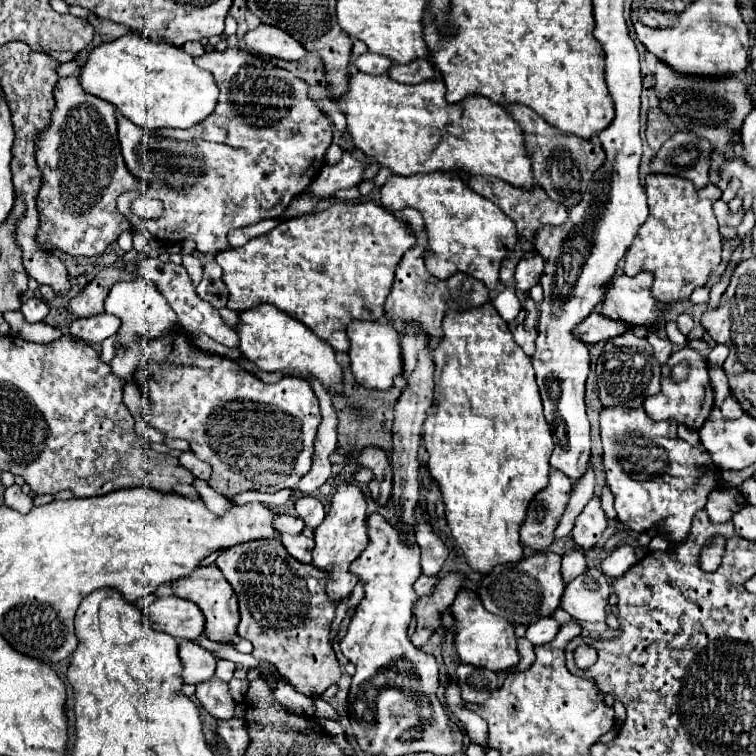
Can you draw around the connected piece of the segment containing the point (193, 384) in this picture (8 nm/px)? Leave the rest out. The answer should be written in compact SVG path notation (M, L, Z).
M170 332L154 342L148 342L146 348L144 348L144 354L148 358L148 362L136 372L136 380L144 386L146 394L148 394L148 410L150 410L150 424L160 430L162 434L166 434L168 438L182 438L190 444L190 450L204 462L208 462L212 466L212 476L208 480L208 484L220 492L220 494L240 494L240 492L246 492L246 490L258 490L258 492L278 492L282 488L288 488L288 490L296 490L300 478L304 474L310 472L310 466L312 466L312 456L314 456L314 438L316 438L316 428L320 424L320 406L318 406L318 398L316 394L312 392L310 388L310 382L304 380L304 378L296 378L296 376L284 376L282 380L278 380L276 384L264 384L262 380L258 380L254 374L250 372L244 372L234 360L230 358L224 358L224 356L210 356L206 352L200 352L196 350L190 342L188 342L188 336L182 334L182 332Z

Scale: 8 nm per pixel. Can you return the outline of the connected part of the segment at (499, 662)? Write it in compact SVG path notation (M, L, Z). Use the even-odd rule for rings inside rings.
M460 590L454 604L452 604L452 612L456 616L454 650L456 650L462 664L488 668L488 670L494 670L494 672L518 666L520 654L516 650L514 626L508 620L502 620L500 616L494 616L488 610L484 610L480 598L474 592Z

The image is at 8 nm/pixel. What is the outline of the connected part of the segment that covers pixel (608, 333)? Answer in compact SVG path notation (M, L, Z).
M592 312L586 320L582 320L582 324L578 324L578 328L574 330L574 336L578 336L584 344L598 344L598 342L606 342L614 336L620 336L628 328L630 326L624 322L610 320L598 312Z

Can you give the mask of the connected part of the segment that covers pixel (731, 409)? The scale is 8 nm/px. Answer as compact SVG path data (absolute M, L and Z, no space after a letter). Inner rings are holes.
M728 396L728 398L722 402L720 410L724 412L724 416L726 416L726 418L740 418L740 416L744 414L742 406L738 404L738 400L734 400L734 396Z

